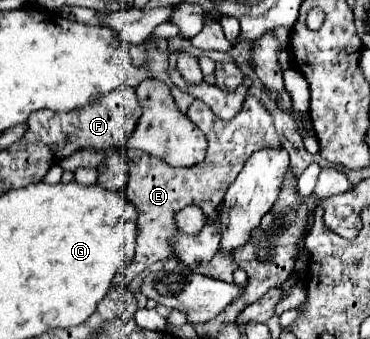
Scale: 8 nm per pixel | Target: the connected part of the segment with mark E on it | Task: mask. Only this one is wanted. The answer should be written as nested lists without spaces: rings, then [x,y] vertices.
[[[249,96],[241,108],[241,112],[233,120],[223,121],[216,117],[212,110],[201,100],[195,100],[187,112],[189,120],[207,136],[209,150],[203,164],[191,168],[173,168],[159,158],[153,158],[141,150],[127,150],[127,166],[129,166],[129,182],[125,188],[125,198],[137,206],[137,246],[133,262],[123,268],[121,276],[117,276],[123,284],[129,284],[139,272],[147,266],[155,264],[157,260],[171,258],[173,250],[169,238],[177,234],[175,228],[175,214],[185,206],[199,206],[205,216],[215,218],[219,204],[223,202],[225,190],[233,184],[241,168],[245,166],[247,158],[261,150],[261,148],[279,148],[281,142],[273,128],[273,118],[263,108],[259,100]]]

